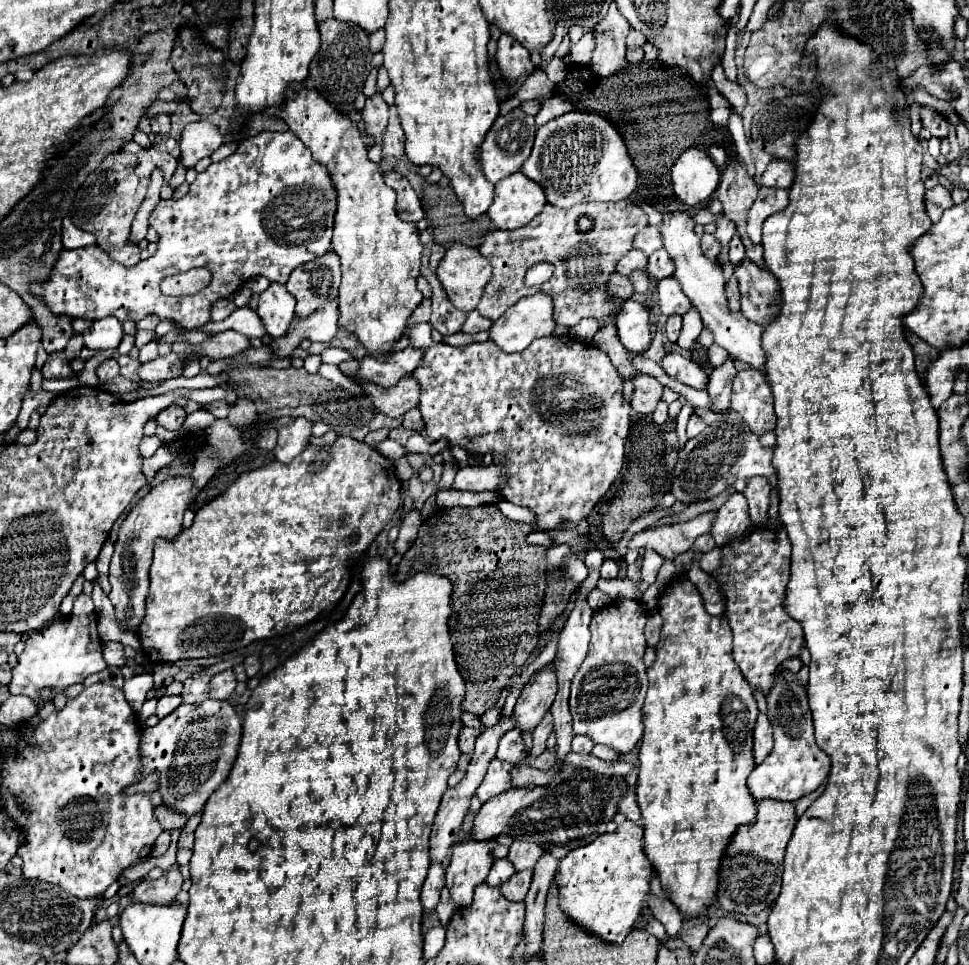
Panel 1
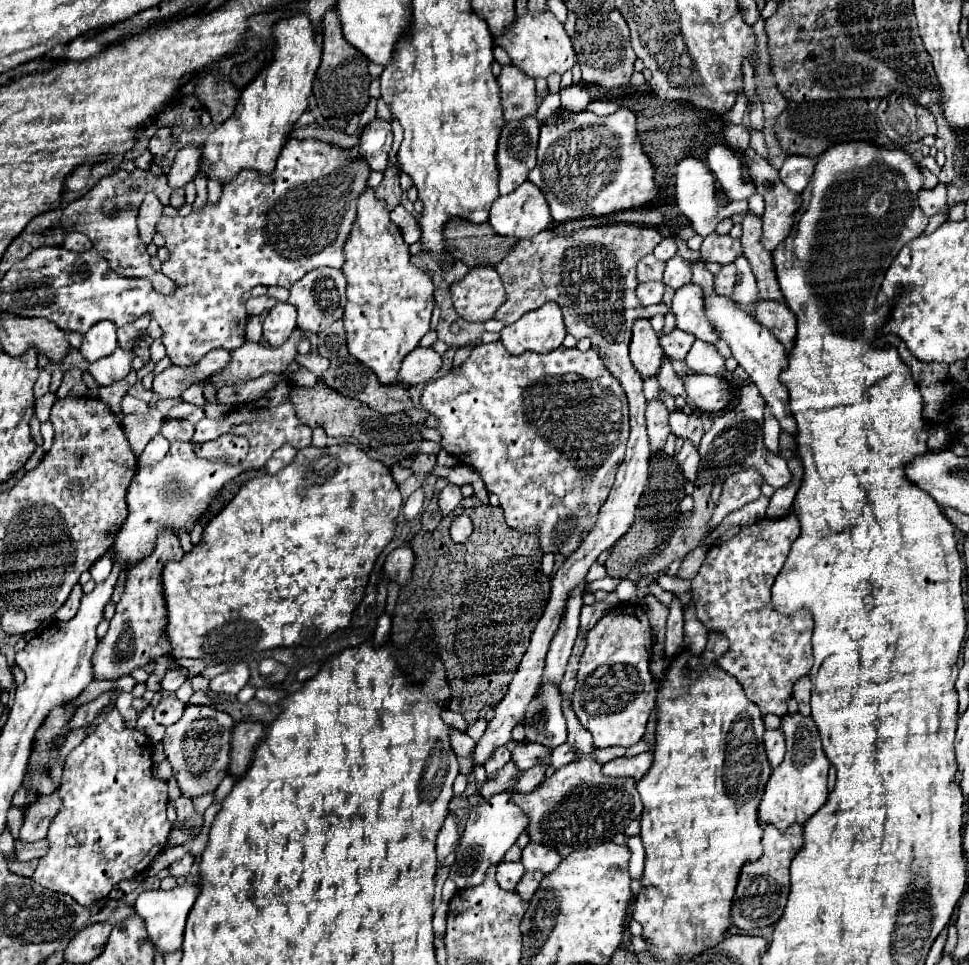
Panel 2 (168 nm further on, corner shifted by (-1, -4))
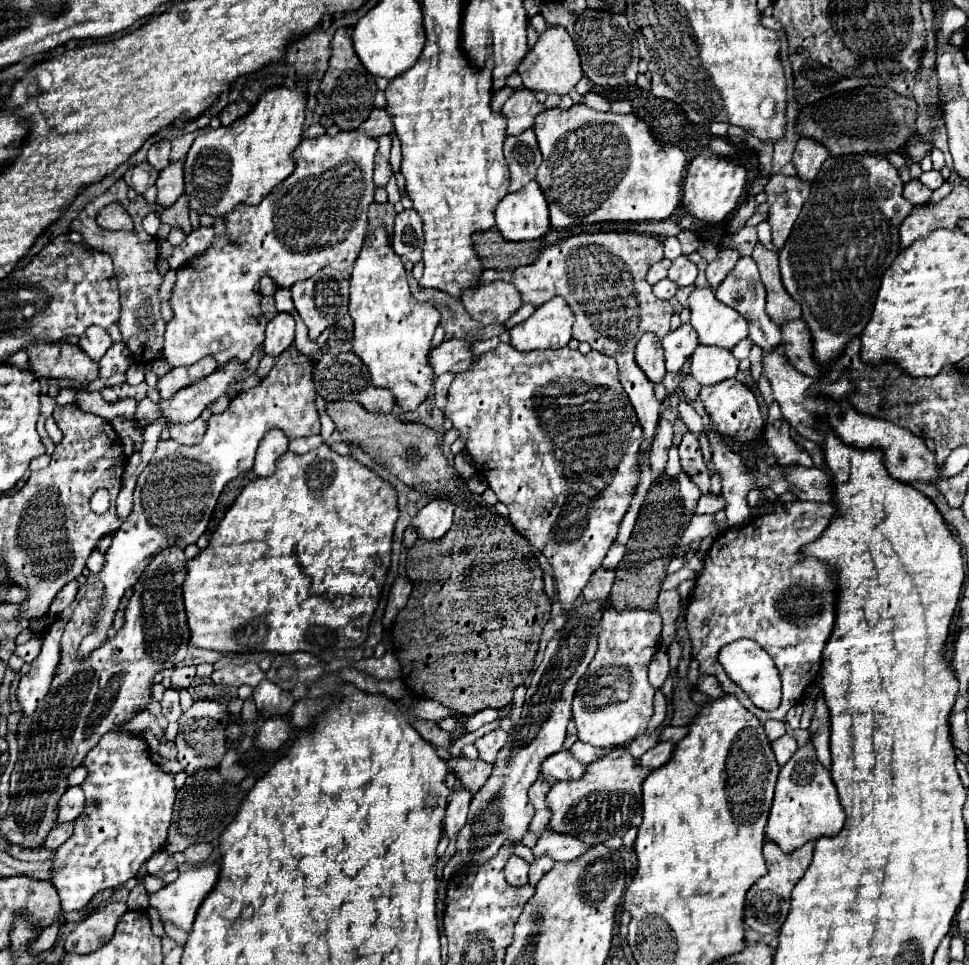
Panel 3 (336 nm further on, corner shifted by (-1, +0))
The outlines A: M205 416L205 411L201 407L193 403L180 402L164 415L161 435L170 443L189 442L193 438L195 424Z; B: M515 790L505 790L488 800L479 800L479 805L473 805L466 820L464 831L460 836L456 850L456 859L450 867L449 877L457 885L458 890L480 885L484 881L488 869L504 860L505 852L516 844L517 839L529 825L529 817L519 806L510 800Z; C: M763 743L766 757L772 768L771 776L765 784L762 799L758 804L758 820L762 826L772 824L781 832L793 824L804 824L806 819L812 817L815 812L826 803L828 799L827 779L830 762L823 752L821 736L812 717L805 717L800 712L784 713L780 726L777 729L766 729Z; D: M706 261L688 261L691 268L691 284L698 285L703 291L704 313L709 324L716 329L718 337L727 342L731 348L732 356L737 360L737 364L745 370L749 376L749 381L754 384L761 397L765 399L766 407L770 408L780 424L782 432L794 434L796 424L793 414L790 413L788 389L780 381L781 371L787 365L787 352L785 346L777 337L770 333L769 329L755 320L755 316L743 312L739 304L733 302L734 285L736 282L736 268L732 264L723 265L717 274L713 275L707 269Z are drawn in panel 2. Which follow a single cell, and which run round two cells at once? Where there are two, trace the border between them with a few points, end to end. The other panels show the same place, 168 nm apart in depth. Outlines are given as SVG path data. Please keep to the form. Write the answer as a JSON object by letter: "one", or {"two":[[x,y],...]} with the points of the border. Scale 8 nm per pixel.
{"A":{"two":[[164,418],[185,418],[194,425]]},"B":"one","C":{"two":[[777,728],[783,735],[785,752],[780,763],[772,768]]},"D":{"two":[[714,275],[713,287],[720,294],[731,298]]}}

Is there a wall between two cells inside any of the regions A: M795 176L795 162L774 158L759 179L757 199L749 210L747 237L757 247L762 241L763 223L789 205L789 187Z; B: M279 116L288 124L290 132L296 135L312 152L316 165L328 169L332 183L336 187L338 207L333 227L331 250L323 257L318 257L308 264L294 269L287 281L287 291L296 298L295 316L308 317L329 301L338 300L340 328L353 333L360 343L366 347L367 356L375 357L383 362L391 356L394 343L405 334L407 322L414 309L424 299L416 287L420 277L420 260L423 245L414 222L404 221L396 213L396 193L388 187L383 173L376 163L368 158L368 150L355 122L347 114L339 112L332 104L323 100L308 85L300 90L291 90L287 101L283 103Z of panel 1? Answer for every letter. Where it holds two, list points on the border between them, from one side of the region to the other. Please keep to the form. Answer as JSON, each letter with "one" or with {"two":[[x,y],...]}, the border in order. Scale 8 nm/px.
{"A":{"two":[[760,185],[783,187],[788,190]]},"B":{"two":[[331,250],[338,258],[340,267],[340,284],[337,299]]}}

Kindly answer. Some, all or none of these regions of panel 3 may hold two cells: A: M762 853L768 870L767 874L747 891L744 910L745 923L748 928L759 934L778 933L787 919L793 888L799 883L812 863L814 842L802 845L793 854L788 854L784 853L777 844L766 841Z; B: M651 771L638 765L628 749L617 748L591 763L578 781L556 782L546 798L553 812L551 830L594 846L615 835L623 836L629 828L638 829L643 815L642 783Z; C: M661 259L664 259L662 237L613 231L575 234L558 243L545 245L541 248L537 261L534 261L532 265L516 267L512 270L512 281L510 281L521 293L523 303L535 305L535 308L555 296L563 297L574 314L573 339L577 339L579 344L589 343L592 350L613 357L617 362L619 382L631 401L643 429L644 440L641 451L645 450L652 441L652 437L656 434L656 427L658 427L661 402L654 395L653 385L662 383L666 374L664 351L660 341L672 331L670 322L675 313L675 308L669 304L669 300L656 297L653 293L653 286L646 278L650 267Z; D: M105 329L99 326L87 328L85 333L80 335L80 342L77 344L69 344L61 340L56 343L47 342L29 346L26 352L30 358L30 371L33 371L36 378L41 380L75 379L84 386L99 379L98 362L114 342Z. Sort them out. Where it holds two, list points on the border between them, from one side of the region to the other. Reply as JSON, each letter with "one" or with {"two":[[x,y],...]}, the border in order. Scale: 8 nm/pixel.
{"A":"one","B":"one","C":{"two":[[659,342],[652,332],[646,332],[636,342],[634,348],[636,364],[654,383]]},"D":{"two":[[75,344],[86,354],[97,362]]}}

